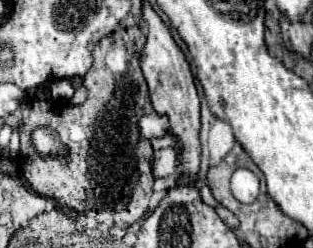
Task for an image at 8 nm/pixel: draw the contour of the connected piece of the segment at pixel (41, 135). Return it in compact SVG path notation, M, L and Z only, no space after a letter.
M49 126L35 128L31 132L31 144L33 144L35 152L39 156L45 156L45 158L49 158L49 156L67 156L67 152L69 152L69 148L61 142L59 134Z

